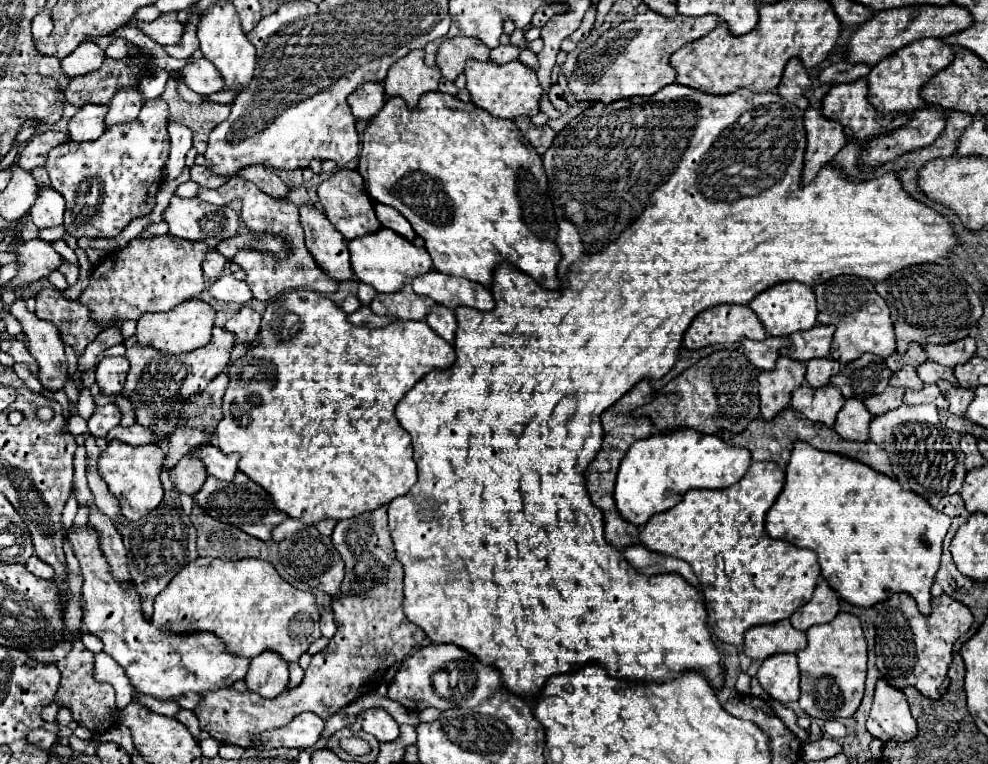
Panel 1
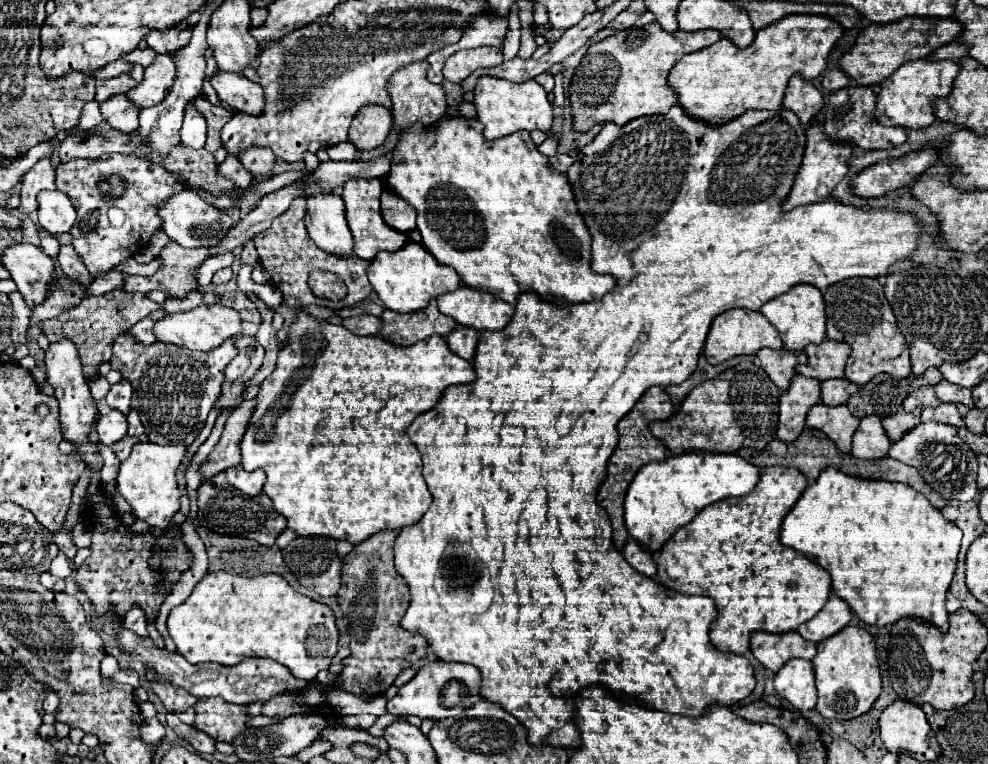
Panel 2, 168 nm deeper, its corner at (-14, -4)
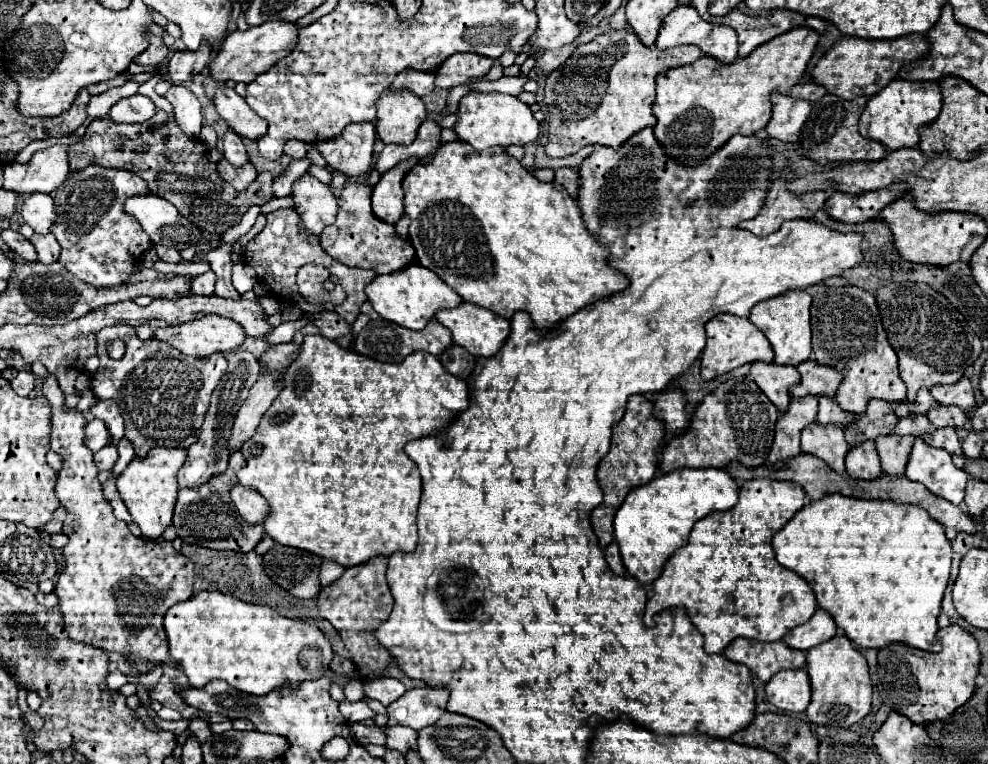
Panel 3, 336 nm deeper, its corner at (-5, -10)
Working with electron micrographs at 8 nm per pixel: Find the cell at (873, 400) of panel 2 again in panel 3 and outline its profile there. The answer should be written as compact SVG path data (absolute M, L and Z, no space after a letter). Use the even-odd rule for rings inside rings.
M873 399L869 401L867 413L857 417L855 423L845 429L845 439L851 447L857 447L865 441L875 441L881 435L891 435L897 421L899 419L891 411L889 403Z

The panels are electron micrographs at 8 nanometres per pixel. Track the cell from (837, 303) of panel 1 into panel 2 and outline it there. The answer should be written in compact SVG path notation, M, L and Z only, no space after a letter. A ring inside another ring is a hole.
M858 277L842 283L834 283L824 293L828 331L826 337L834 341L846 341L852 353L846 361L846 379L856 385L868 383L878 373L890 373L896 379L910 377L910 357L908 345L902 331L896 325L890 303L884 297L884 289L878 279Z

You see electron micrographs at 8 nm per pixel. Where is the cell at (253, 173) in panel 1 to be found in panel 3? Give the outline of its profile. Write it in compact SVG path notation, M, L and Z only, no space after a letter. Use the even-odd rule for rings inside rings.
M227 129L221 141L223 141L223 155L225 155L225 159L229 163L233 163L235 167L241 167L243 163L247 163L249 155L245 151L245 145L243 145L241 137L233 129Z

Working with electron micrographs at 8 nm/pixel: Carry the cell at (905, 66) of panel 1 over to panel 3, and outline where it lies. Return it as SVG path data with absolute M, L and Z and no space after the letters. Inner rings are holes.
M893 79L881 93L869 99L861 119L859 133L867 139L879 141L887 149L907 149L917 147L919 127L933 123L941 111L941 89L937 83L911 83L905 79Z

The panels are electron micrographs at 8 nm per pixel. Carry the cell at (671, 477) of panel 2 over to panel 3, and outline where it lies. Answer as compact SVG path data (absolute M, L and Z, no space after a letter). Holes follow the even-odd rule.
M683 469L637 487L615 513L615 539L627 575L643 585L659 577L667 559L689 541L693 525L713 511L727 511L737 503L737 483L725 469Z

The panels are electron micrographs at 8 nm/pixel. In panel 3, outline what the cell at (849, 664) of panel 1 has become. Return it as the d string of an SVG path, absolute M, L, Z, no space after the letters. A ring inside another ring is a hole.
M843 633L807 651L807 673L813 691L811 703L805 709L809 723L849 729L871 711L871 679L867 661Z

